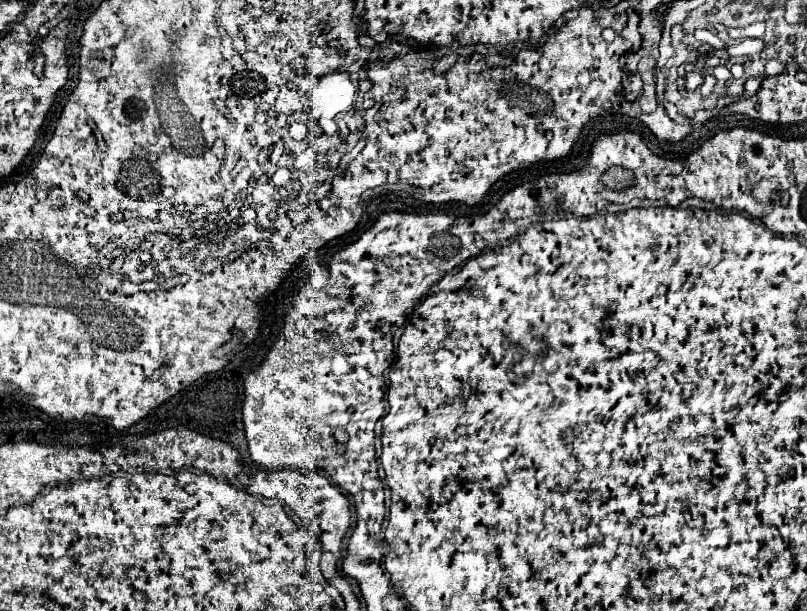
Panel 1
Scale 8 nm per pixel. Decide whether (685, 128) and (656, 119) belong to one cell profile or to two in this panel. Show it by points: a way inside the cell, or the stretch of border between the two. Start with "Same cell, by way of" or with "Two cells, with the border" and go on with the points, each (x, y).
Same cell, by way of (673, 136)

